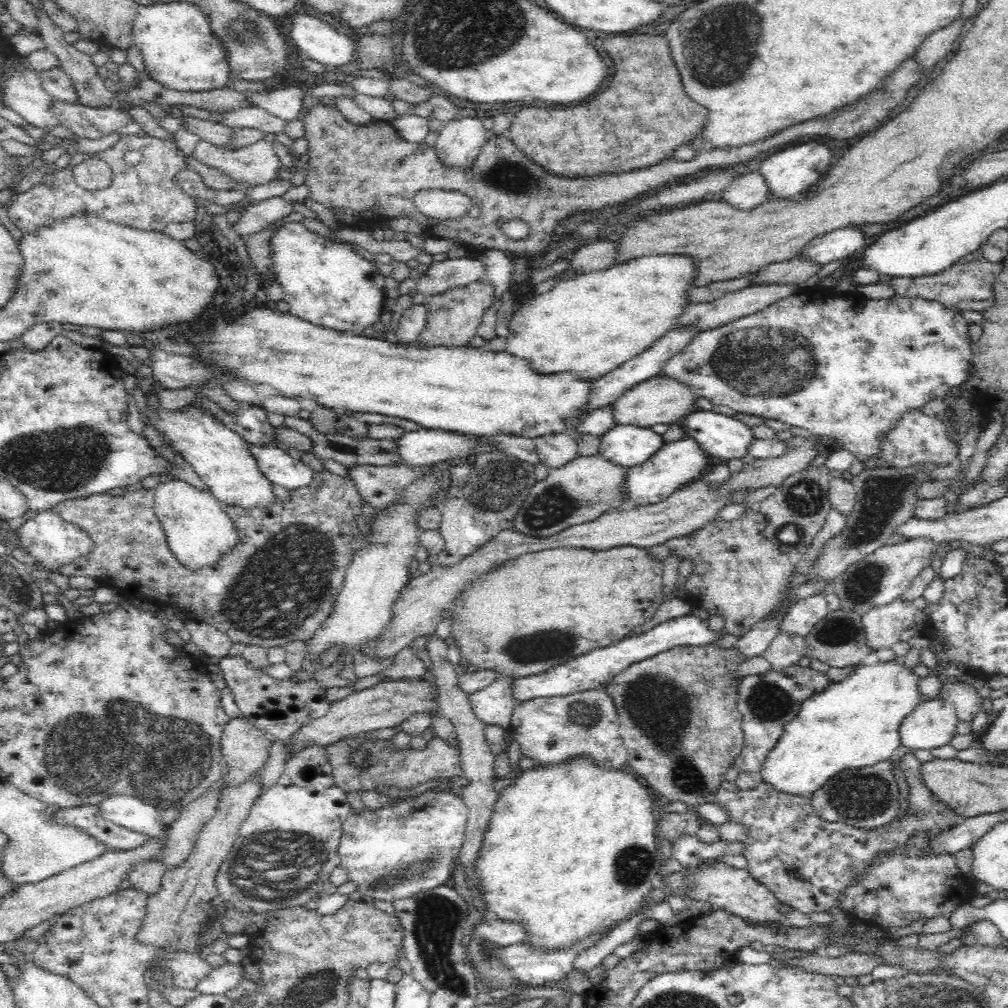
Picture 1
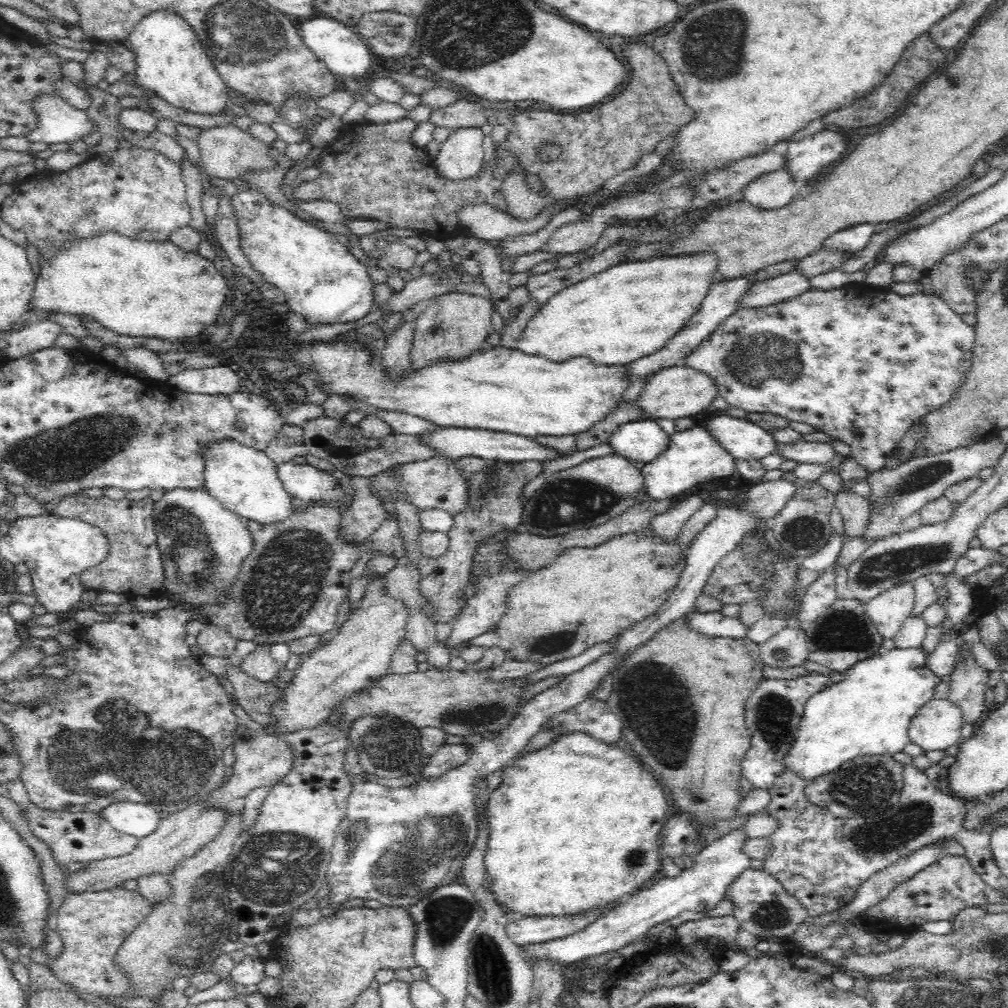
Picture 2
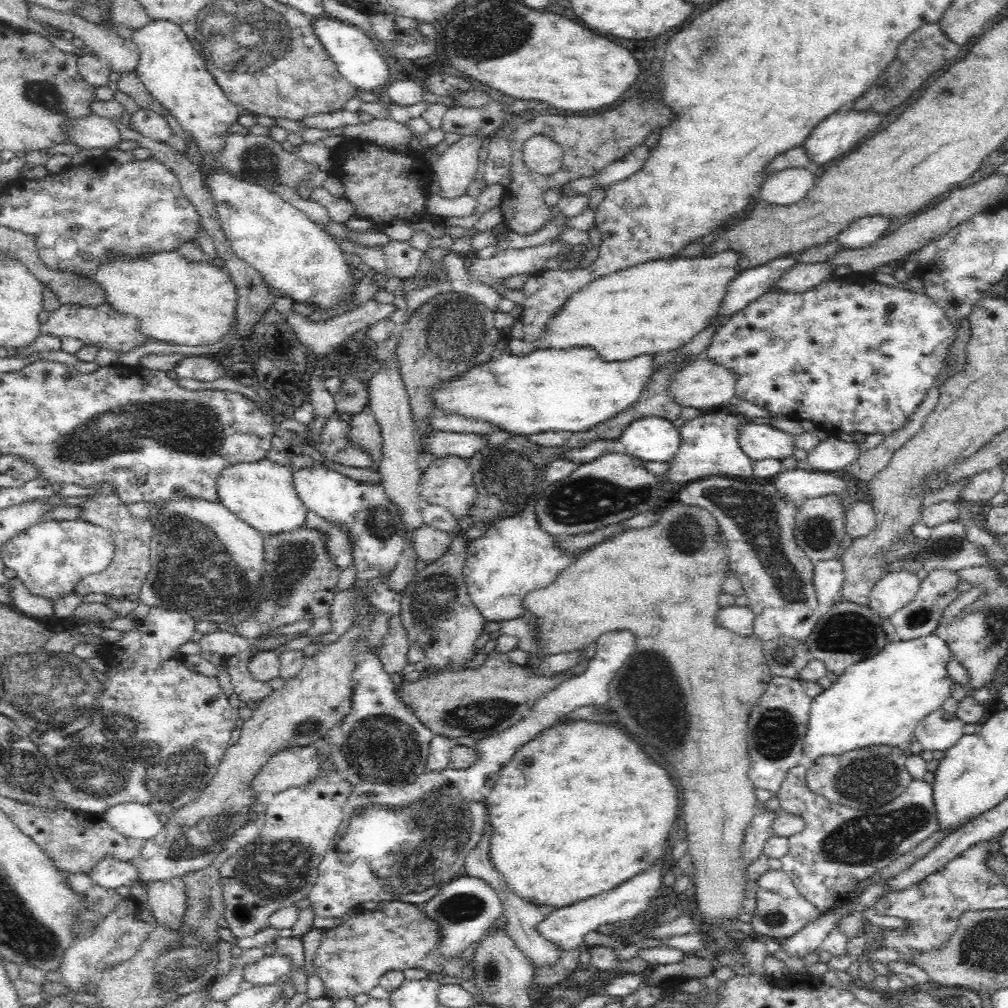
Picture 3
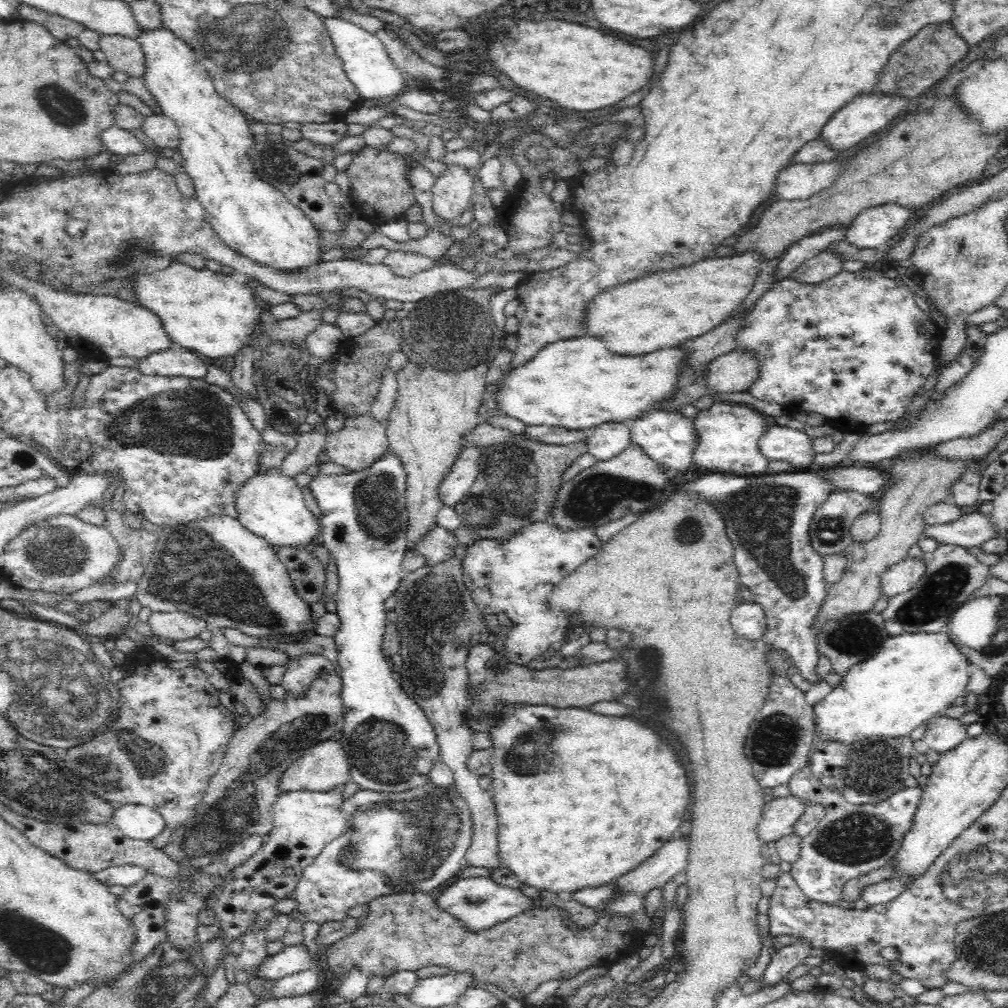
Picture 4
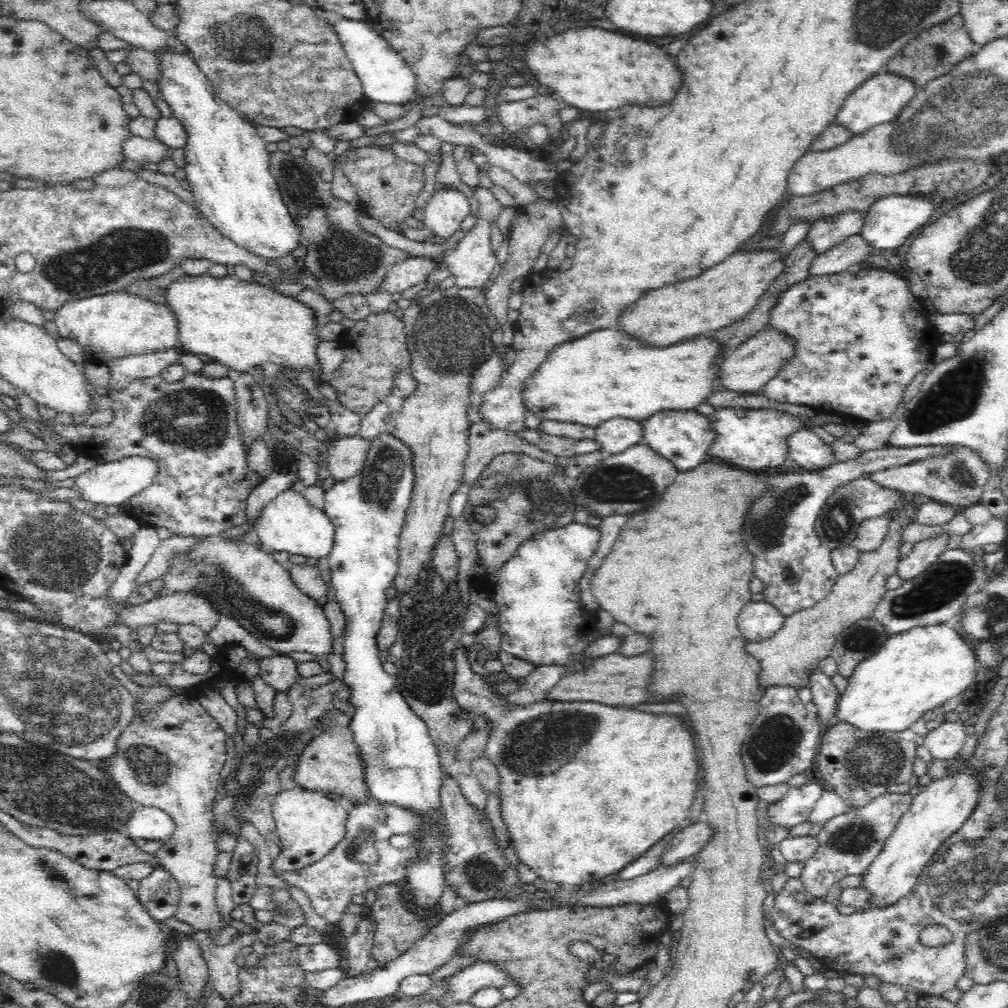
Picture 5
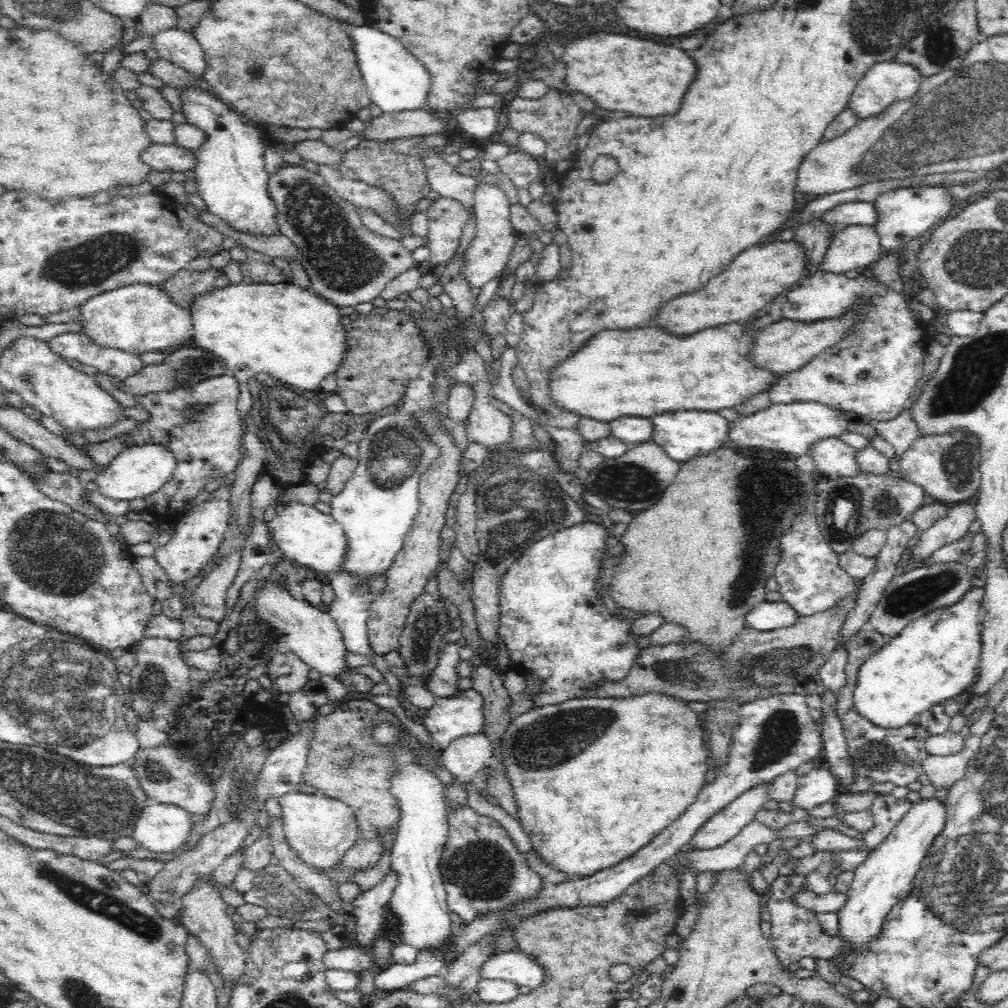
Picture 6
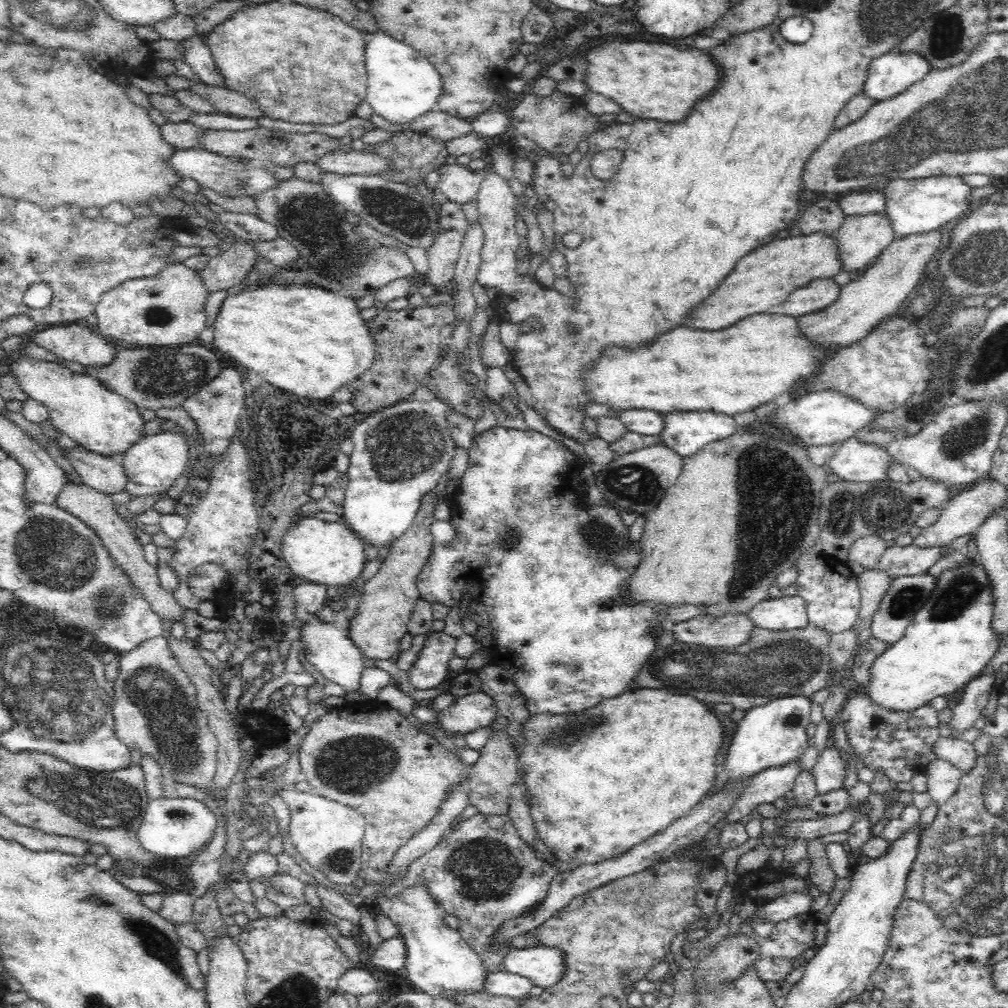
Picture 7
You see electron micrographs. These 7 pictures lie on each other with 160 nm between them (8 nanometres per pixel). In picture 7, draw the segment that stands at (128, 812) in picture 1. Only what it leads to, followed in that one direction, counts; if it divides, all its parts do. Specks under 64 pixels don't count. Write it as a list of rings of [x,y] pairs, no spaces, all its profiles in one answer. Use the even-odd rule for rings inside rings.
[[[161,796],[149,800],[137,830],[141,847],[157,857],[182,858],[197,854],[214,836],[217,819],[202,801],[192,797]]]

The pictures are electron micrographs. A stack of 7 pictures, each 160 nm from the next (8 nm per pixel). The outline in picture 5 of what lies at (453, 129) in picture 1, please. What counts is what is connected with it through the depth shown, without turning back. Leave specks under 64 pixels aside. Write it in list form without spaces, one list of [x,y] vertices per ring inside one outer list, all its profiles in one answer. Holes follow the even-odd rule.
[[[446,186],[446,188],[440,188],[436,190],[434,195],[424,207],[424,223],[425,228],[430,229],[439,241],[451,237],[460,229],[460,223],[470,214],[470,200],[464,196],[464,192],[459,189]]]

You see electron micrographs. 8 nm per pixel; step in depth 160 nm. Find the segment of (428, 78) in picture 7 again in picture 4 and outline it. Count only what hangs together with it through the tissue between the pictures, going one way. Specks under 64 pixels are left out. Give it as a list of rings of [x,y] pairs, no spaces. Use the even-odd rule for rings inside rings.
[[[338,16],[323,19],[327,33],[333,42],[336,54],[343,62],[343,71],[363,100],[376,98],[387,101],[406,87],[406,77],[390,60],[381,40],[362,27],[340,19]]]

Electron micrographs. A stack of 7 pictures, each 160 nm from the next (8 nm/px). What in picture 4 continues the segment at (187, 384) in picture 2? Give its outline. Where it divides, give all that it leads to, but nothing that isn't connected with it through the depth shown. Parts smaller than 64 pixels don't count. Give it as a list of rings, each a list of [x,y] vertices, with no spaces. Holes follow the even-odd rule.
[[[174,344],[166,350],[138,359],[136,367],[146,375],[183,376],[186,380],[204,379],[208,374],[208,364],[198,354]]]

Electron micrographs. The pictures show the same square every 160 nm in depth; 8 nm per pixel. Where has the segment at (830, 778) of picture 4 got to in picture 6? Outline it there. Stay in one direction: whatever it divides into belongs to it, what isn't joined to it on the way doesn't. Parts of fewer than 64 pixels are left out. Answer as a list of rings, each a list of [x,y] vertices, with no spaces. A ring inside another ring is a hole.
[[[942,702],[914,716],[910,724],[902,728],[878,728],[867,722],[855,710],[849,709],[842,717],[846,752],[854,766],[854,780],[846,786],[848,792],[866,794],[876,782],[893,782],[895,786],[905,786],[918,780],[922,774],[921,760],[928,755],[925,742],[929,736],[942,734],[948,730],[951,717],[944,712]]]

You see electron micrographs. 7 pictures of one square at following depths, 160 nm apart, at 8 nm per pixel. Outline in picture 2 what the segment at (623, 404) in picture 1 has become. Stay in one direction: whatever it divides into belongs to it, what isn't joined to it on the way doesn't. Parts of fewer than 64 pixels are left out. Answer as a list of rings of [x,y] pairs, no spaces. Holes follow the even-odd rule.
[[[676,364],[648,377],[633,400],[633,407],[642,415],[644,421],[657,421],[663,418],[674,421],[704,411],[717,397],[711,380],[705,374]]]

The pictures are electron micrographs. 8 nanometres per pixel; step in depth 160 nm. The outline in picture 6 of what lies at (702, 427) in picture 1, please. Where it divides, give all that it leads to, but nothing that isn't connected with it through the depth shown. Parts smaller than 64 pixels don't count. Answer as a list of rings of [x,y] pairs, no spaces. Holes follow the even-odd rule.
[[[818,439],[810,446],[807,454],[814,463],[816,474],[823,479],[851,477],[862,472],[854,462],[856,450],[850,449],[840,439]]]

